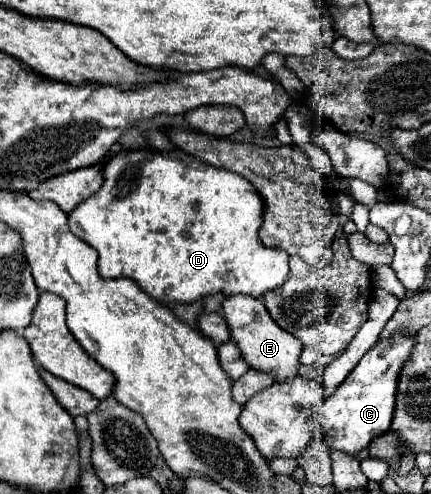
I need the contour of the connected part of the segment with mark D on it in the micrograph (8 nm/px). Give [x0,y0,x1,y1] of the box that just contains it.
[70,147,288,303]

